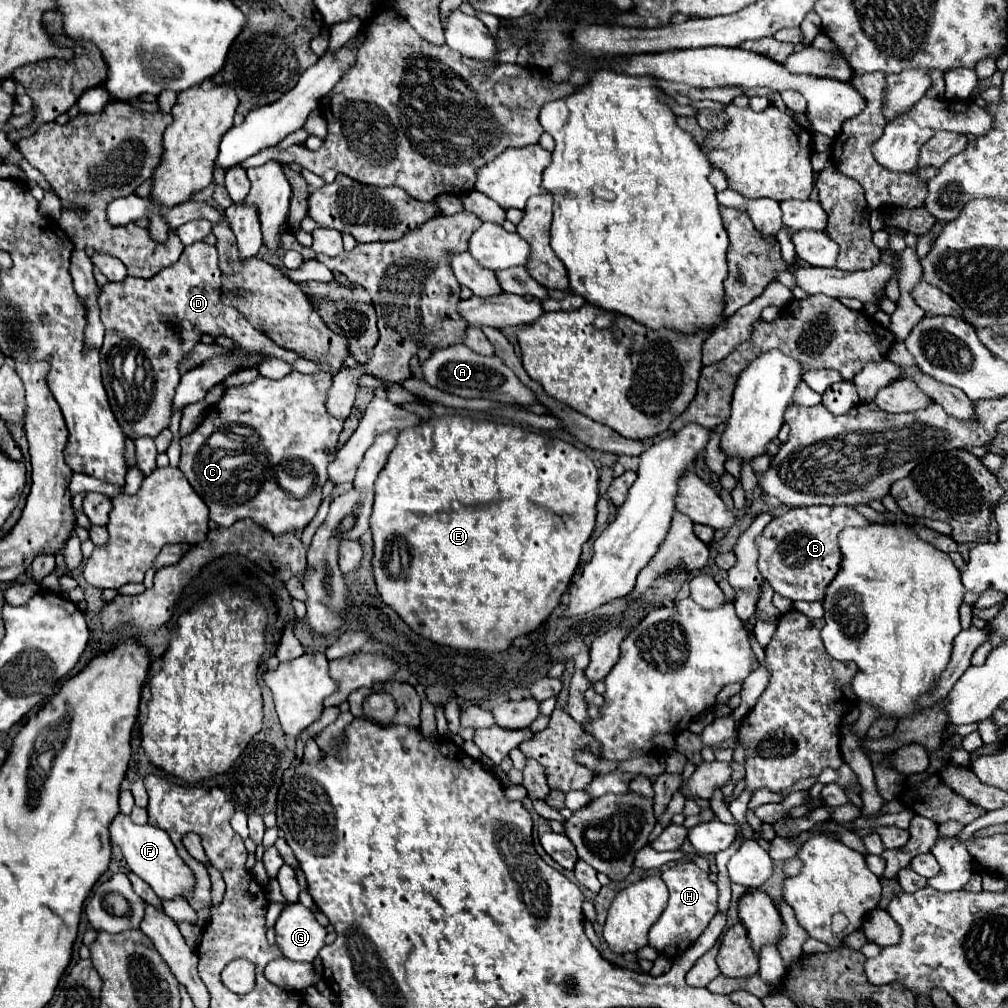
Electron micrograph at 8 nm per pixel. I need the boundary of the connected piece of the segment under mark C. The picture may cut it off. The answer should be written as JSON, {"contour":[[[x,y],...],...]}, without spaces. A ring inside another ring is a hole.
{"contour":[[[290,372],[282,380],[270,380],[270,378],[258,376],[252,384],[232,386],[226,390],[226,396],[218,404],[210,406],[204,422],[192,434],[180,440],[180,446],[182,446],[180,470],[188,478],[190,486],[198,492],[198,496],[206,502],[212,522],[216,522],[218,526],[232,526],[236,520],[250,518],[258,526],[270,530],[270,534],[282,534],[282,532],[304,528],[310,524],[310,520],[314,518],[322,502],[320,492],[328,478],[326,468],[336,458],[338,434],[342,430],[342,420],[330,416],[326,410],[326,394],[328,394],[330,382],[332,382],[332,374],[328,372],[314,372],[314,374]],[[228,424],[242,426],[242,442],[220,442],[220,444],[208,442],[214,432],[222,432]],[[282,460],[304,460],[316,468],[316,482],[310,494],[304,496],[302,500],[290,498],[290,494],[278,486],[274,466],[266,466],[266,464],[280,464]]]}

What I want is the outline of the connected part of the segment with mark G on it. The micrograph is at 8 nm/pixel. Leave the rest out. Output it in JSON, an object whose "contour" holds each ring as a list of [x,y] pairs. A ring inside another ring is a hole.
{"contour":[[[300,902],[288,904],[282,910],[274,932],[276,946],[282,950],[284,958],[294,962],[312,962],[326,940],[326,928],[320,926],[314,914]]]}

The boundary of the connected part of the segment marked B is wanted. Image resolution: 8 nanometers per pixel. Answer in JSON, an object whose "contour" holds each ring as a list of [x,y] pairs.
{"contour":[[[804,506],[804,508],[796,508],[796,510],[788,510],[784,516],[774,518],[764,532],[756,538],[756,546],[760,550],[760,558],[758,558],[758,568],[762,572],[762,576],[768,580],[768,584],[774,588],[774,592],[790,598],[792,602],[796,600],[822,600],[824,598],[824,590],[826,586],[832,582],[832,578],[836,576],[838,568],[840,568],[840,548],[838,548],[838,534],[846,528],[846,526],[866,526],[870,524],[862,514],[858,514],[854,508],[850,506]]]}

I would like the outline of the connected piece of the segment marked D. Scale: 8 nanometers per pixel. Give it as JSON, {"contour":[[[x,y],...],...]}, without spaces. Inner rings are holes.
{"contour":[[[204,242],[186,246],[180,260],[164,270],[160,270],[154,278],[132,278],[126,276],[122,282],[110,282],[102,288],[102,294],[98,298],[100,304],[100,320],[104,324],[104,344],[100,348],[102,358],[102,382],[108,394],[108,402],[112,406],[112,412],[122,426],[122,432],[136,440],[142,436],[156,438],[164,428],[170,424],[172,414],[172,400],[174,390],[180,382],[178,362],[180,358],[194,348],[194,344],[200,342],[202,334],[210,336],[226,336],[234,340],[236,346],[250,350],[250,352],[262,352],[269,357],[280,358],[290,364],[302,358],[300,354],[280,348],[274,342],[270,342],[265,334],[252,328],[252,324],[232,306],[222,304],[220,300],[220,268],[218,268],[218,252],[216,246],[208,246]]]}

